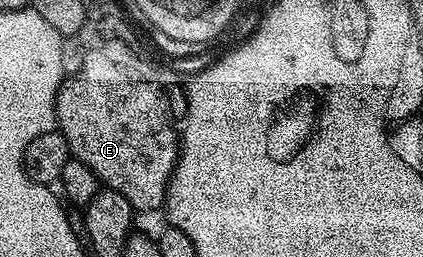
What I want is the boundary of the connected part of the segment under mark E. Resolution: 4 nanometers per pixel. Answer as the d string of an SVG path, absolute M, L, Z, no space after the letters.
M97 46L89 52L79 73L72 80L70 77L55 96L58 131L67 139L72 157L89 166L100 185L124 196L136 213L162 209L167 198L167 183L171 180L180 148L171 148L171 132L167 132L167 128L163 128L163 120L159 120L159 100L155 100L155 92L151 92L143 80L135 80L135 76L127 72L127 64L123 64L123 56L119 56L119 52L100 52Z

